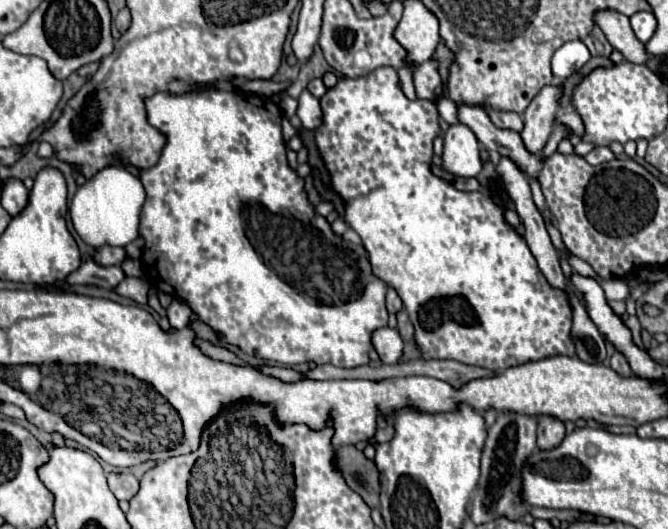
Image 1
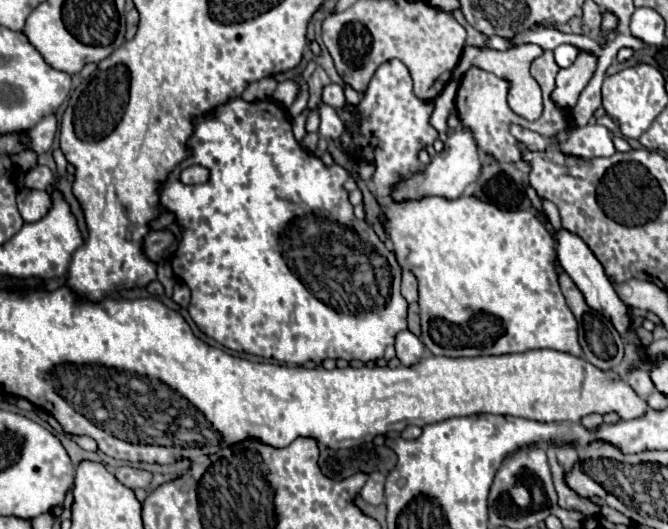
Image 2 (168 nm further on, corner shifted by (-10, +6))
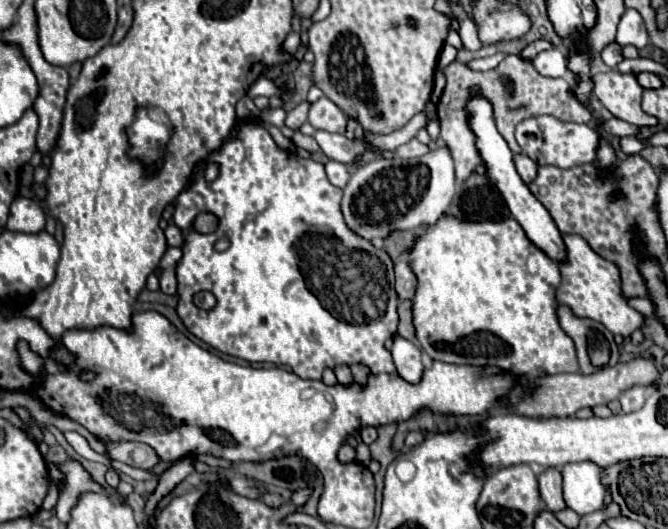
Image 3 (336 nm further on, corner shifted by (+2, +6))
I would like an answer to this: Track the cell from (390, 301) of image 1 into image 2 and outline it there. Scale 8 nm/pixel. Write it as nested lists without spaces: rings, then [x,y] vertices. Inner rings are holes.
[[[404,270],[404,274],[402,274],[402,296],[408,302],[418,300],[418,282],[416,282],[416,276],[410,270]]]

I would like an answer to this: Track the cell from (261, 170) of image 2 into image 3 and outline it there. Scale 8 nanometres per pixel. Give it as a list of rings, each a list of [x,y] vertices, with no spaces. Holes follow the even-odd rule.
[[[256,118],[238,120],[236,136],[224,138],[220,148],[216,148],[216,152],[210,152],[204,158],[204,162],[206,164],[218,164],[218,168],[220,168],[218,178],[208,182],[208,180],[204,180],[204,170],[192,172],[190,180],[188,180],[188,188],[184,188],[174,202],[174,222],[176,222],[178,228],[186,230],[184,244],[182,244],[182,258],[176,266],[176,278],[178,278],[176,312],[182,320],[182,324],[188,328],[188,332],[194,334],[196,338],[204,340],[208,346],[212,346],[212,348],[216,348],[216,350],[220,350],[228,356],[242,358],[242,360],[248,360],[248,362],[270,362],[270,364],[278,364],[278,366],[286,364],[286,366],[292,366],[294,374],[298,374],[300,378],[308,378],[308,380],[320,380],[324,368],[334,368],[336,364],[352,364],[352,362],[366,364],[372,374],[396,374],[392,356],[384,348],[384,342],[396,334],[396,326],[398,326],[398,314],[396,314],[398,296],[394,292],[392,260],[386,252],[378,250],[372,242],[364,240],[362,236],[356,236],[356,232],[352,232],[344,224],[344,216],[340,212],[342,190],[330,184],[330,180],[326,176],[326,170],[324,170],[324,164],[314,162],[312,158],[298,158],[294,152],[278,148],[278,144],[272,140],[268,130]],[[202,212],[210,212],[218,218],[218,228],[210,234],[198,234],[198,232],[192,230],[192,220],[196,218],[196,214],[202,214]],[[222,238],[226,238],[230,242],[230,246],[228,246],[228,250],[218,252],[214,246]],[[198,290],[208,290],[216,296],[216,306],[212,310],[200,310],[200,308],[194,306],[192,296]]]

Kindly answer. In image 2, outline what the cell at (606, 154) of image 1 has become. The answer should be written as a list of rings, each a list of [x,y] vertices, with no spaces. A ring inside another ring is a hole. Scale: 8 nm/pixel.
[[[586,124],[570,130],[570,136],[562,142],[552,142],[552,148],[576,156],[576,158],[596,158],[596,156],[612,156],[614,142],[612,132],[600,124]]]

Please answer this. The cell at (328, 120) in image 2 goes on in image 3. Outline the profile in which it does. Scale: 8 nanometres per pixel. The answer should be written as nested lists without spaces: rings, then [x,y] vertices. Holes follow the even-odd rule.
[[[316,130],[314,140],[316,140],[318,146],[322,148],[322,152],[324,152],[328,158],[336,160],[336,162],[352,164],[352,162],[358,158],[360,148],[358,148],[352,140],[348,140],[346,136],[332,134],[332,132],[324,132],[324,130]]]

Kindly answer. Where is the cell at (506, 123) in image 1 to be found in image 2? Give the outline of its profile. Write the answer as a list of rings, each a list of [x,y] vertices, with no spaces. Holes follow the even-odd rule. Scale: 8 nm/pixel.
[[[512,124],[512,126],[510,126],[510,134],[512,134],[520,144],[524,144],[528,150],[532,150],[532,152],[542,152],[542,150],[546,150],[546,146],[548,146],[548,140],[546,140],[546,138],[542,138],[540,134],[536,134],[536,132],[532,132],[532,130],[520,128],[518,124]]]

